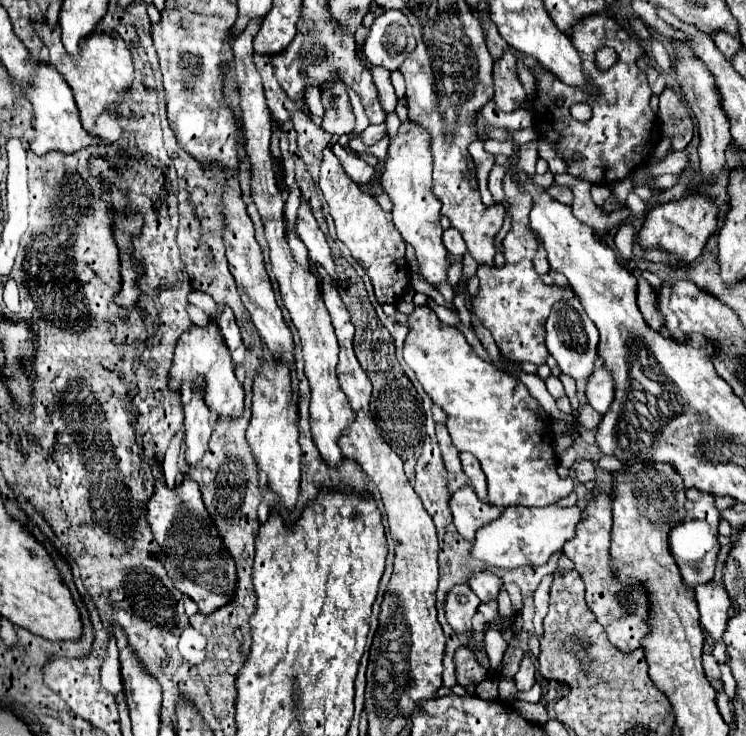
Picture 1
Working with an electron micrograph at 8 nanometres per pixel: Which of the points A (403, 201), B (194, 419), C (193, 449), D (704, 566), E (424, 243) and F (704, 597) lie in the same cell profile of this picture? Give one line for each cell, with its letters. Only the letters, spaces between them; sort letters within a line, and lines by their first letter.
A E
B C
D
F

